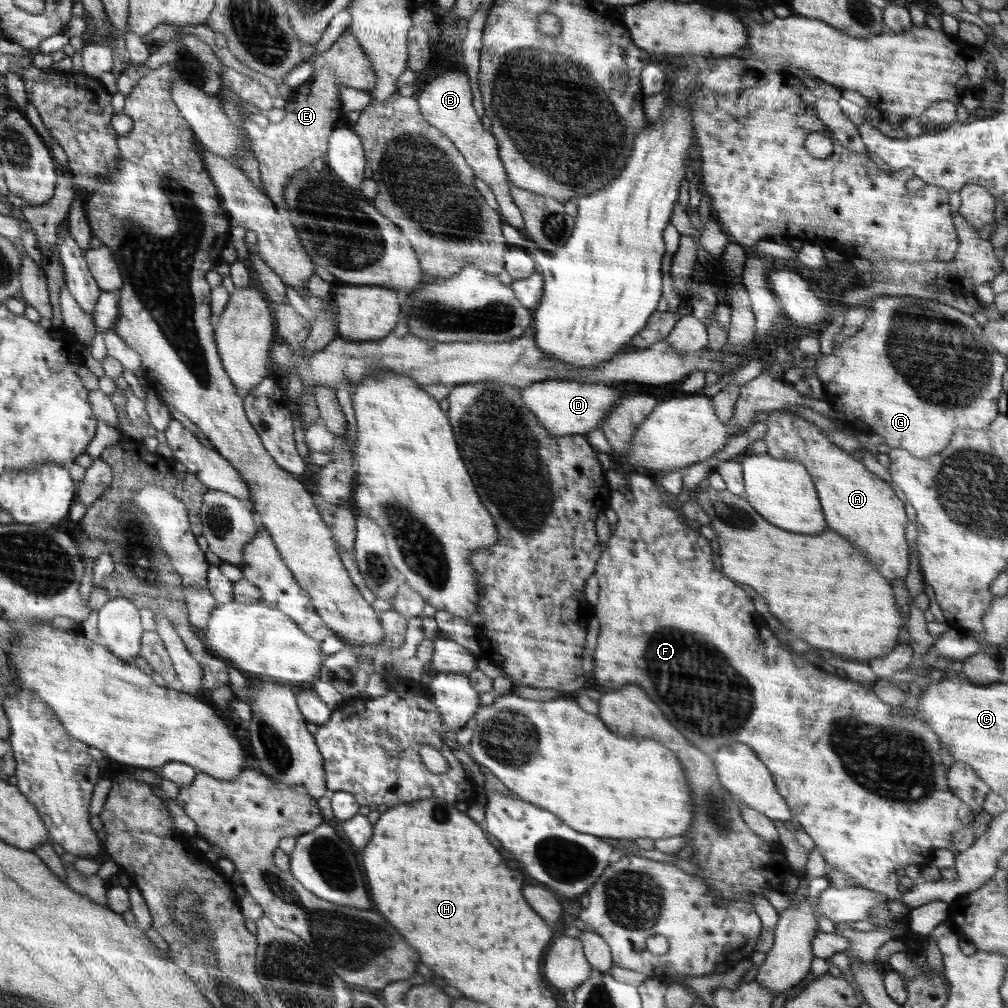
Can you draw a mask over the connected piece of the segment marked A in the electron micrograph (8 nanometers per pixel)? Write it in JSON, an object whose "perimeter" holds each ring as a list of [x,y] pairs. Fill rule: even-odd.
{"perimeter":[[[782,409],[782,411],[770,411],[769,415],[765,421],[768,428],[763,438],[768,446],[767,453],[774,458],[799,462],[806,467],[812,477],[814,486],[816,486],[820,504],[822,504],[822,510],[824,510],[824,518],[828,522],[828,528],[842,534],[846,540],[854,542],[854,546],[864,550],[866,556],[870,558],[870,562],[876,566],[876,570],[888,582],[904,578],[908,574],[909,564],[909,545],[906,543],[904,532],[909,526],[909,521],[906,511],[904,511],[906,501],[895,490],[895,487],[877,477],[876,473],[856,461],[850,453],[847,454],[843,449],[834,445],[824,431],[820,431],[815,423],[802,418],[800,414],[783,412]]]}

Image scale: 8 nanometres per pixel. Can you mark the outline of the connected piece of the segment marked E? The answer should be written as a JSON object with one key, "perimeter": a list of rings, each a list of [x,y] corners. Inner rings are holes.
{"perimeter":[[[348,27],[328,50],[315,54],[309,61],[314,65],[312,78],[292,89],[292,95],[284,107],[286,117],[281,122],[270,122],[267,128],[260,128],[249,119],[244,123],[244,129],[252,142],[252,154],[259,162],[260,179],[265,192],[281,209],[285,204],[284,189],[290,177],[301,169],[308,168],[314,158],[325,158],[332,130],[344,113],[340,89],[350,87],[370,92],[377,81],[370,59],[367,59],[367,54],[364,54]]]}

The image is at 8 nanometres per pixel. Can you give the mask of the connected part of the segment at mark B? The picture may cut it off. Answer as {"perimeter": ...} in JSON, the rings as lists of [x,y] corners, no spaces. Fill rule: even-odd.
{"perimeter":[[[459,69],[441,73],[426,85],[424,91],[418,96],[417,103],[426,122],[440,130],[456,146],[475,177],[480,178],[492,189],[499,206],[499,214],[504,222],[516,229],[525,228],[522,213],[514,204],[510,194],[510,183],[499,157],[498,144],[494,136],[484,129],[481,119],[474,110],[468,76]]]}

